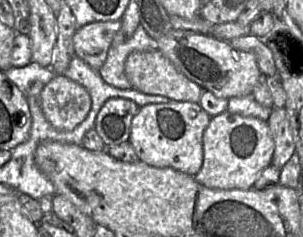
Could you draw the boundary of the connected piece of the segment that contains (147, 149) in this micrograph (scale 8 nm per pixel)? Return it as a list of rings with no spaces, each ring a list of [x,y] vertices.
[[[199,103],[148,104],[133,117],[129,142],[141,162],[157,168],[173,168],[194,177],[203,164],[203,134],[210,119]]]

